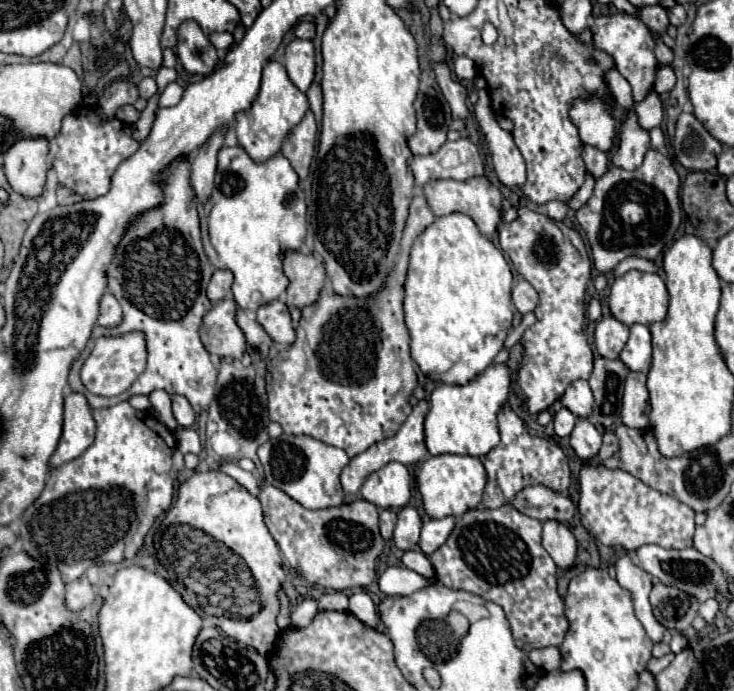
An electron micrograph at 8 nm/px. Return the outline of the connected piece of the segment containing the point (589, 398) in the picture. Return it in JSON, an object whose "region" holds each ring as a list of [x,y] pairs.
{"region":[[[574,380],[560,402],[574,414],[574,416],[590,416],[592,406],[594,406],[594,396],[586,380]]]}

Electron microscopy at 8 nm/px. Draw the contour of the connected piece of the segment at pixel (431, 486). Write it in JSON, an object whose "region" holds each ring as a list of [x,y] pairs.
{"region":[[[442,454],[430,456],[418,474],[418,490],[422,494],[424,510],[430,518],[446,518],[446,516],[462,516],[464,512],[476,508],[482,500],[482,490],[486,484],[486,470],[480,458],[474,456],[458,456],[458,454]]]}

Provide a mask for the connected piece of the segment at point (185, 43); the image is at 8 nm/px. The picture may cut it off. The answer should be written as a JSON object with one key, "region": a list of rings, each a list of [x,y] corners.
{"region":[[[194,20],[182,22],[182,26],[176,32],[176,38],[178,38],[178,42],[176,42],[176,56],[178,56],[178,60],[182,62],[182,66],[190,74],[212,74],[214,72],[214,68],[218,64],[218,54],[216,54],[216,48],[210,46],[208,36],[200,30],[198,22],[194,22]]]}

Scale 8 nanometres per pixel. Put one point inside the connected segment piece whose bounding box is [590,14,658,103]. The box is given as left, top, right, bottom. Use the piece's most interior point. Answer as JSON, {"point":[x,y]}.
{"point":[624,38]}

